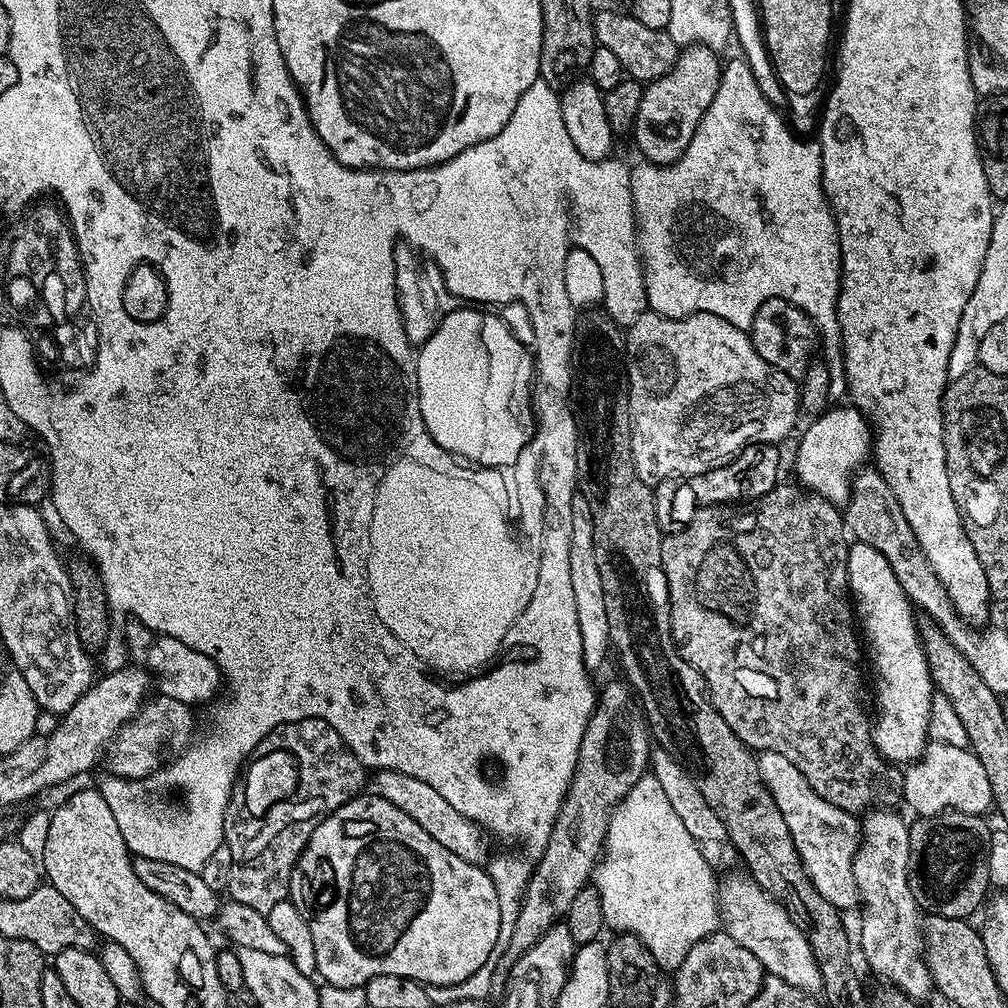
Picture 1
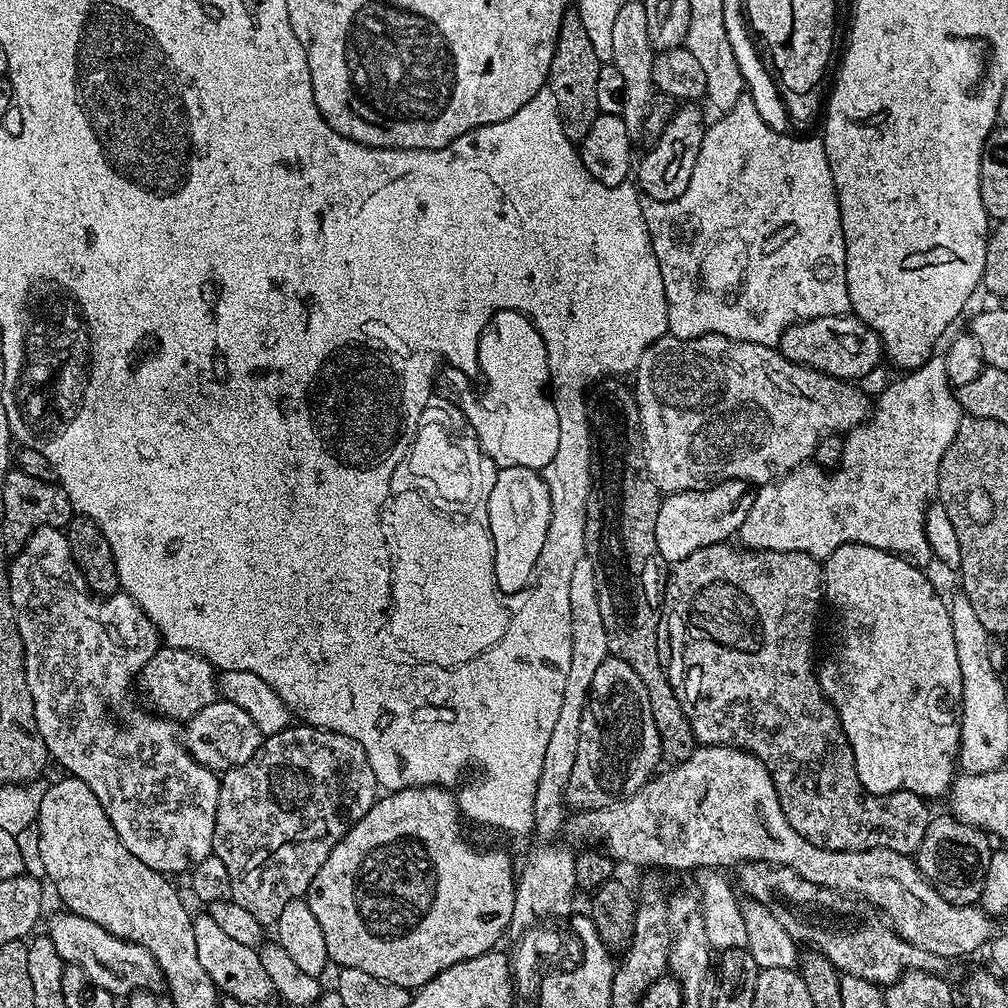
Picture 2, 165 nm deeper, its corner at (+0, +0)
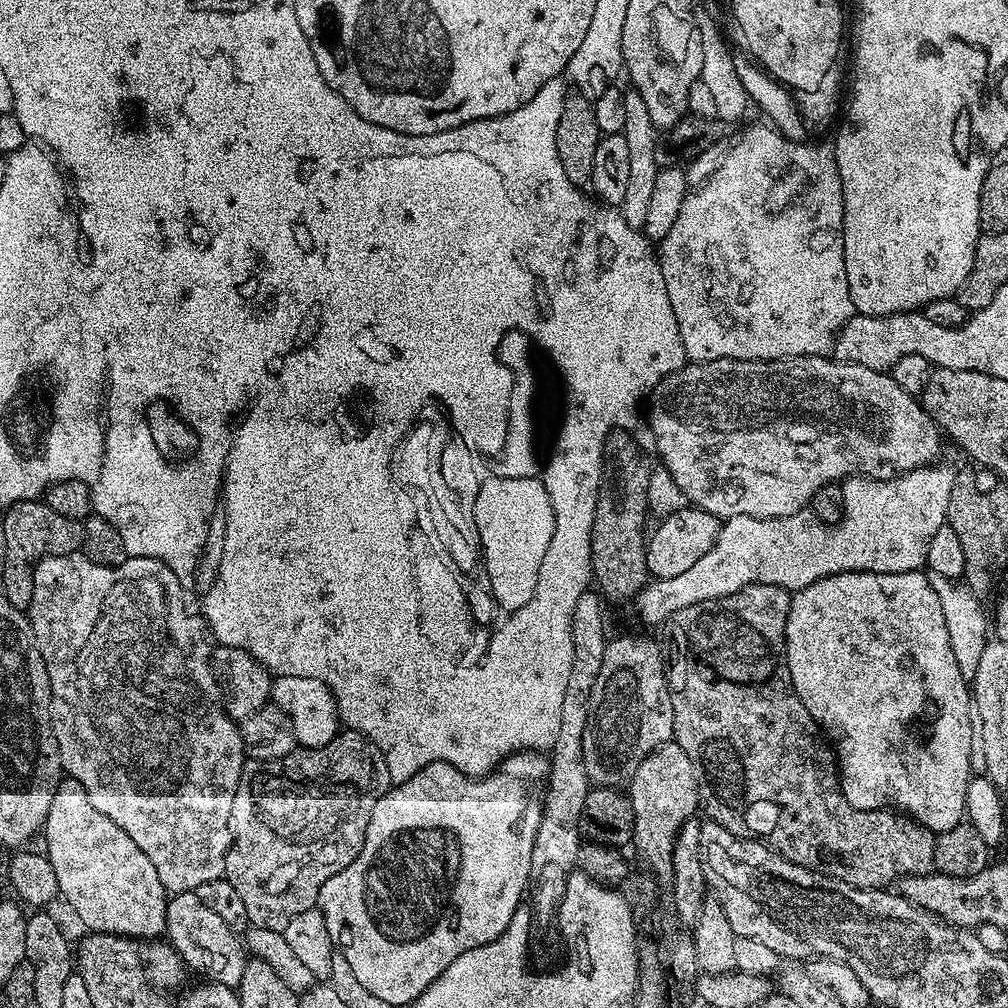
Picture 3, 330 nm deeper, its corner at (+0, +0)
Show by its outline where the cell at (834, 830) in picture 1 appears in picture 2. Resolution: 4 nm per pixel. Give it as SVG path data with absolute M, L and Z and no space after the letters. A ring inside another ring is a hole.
M706 744L697 746L690 754L690 758L673 763L671 766L668 766L668 769L666 769L664 773L662 772L663 771L649 778L633 796L628 796L625 800L614 802L606 808L590 808L569 815L566 820L566 836L568 832L569 838L572 839L574 843L584 844L580 846L599 846L603 851L607 852L613 860L619 862L621 865L650 864L658 868L677 868L680 872L686 871L687 868L720 868L723 864L739 866L745 862L759 862L761 864L770 864L777 868L789 868L790 870L794 870L794 874L806 878L806 882L814 882L823 888L845 893L853 898L863 900L866 904L872 905L872 907L875 908L877 912L881 913L884 919L891 924L892 929L894 929L901 938L906 942L910 942L916 948L926 950L934 958L940 959L941 956L944 960L952 960L955 956L968 956L971 952L978 951L980 947L981 951L981 949L991 941L994 935L994 929L992 929L992 924L994 924L993 917L989 916L983 908L976 904L955 904L954 902L946 902L946 898L942 898L942 894L938 894L938 890L934 890L934 886L921 874L920 868L912 856L903 856L894 850L882 850L881 848L866 850L865 852L835 852L834 850L826 850L825 848L819 848L810 842L806 842L806 838L802 838L802 834L798 834L798 830L794 830L794 826L790 826L790 822L782 810L776 783L772 781L772 771L770 771L753 752L745 752L743 748L730 748L725 744Z

